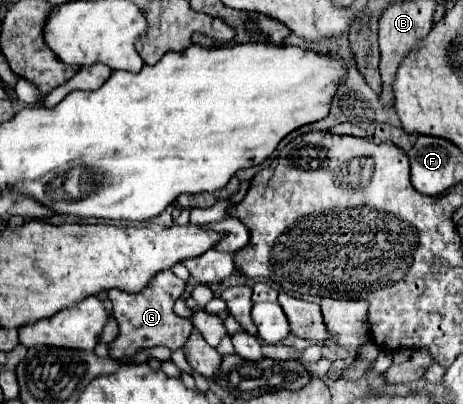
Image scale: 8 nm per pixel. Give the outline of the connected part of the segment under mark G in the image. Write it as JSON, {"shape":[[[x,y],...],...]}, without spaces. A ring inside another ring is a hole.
{"shape":[[[165,270],[153,278],[153,284],[149,288],[143,288],[137,294],[127,294],[121,290],[111,290],[109,300],[113,304],[113,318],[119,324],[119,336],[115,340],[115,346],[123,352],[111,352],[111,358],[123,358],[133,356],[137,350],[143,348],[155,348],[155,346],[167,346],[169,350],[183,348],[185,340],[189,338],[193,324],[187,318],[179,318],[173,312],[175,300],[183,294],[185,282],[177,278],[171,270]]]}

